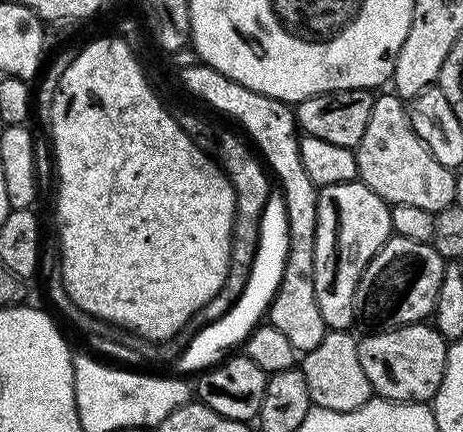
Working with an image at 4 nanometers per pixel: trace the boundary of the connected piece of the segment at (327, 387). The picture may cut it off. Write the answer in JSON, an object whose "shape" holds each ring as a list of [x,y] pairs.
{"shape":[[[353,331],[331,332],[312,351],[301,357],[300,367],[304,374],[304,382],[308,382],[308,394],[311,405],[324,410],[356,410],[364,406],[372,398],[372,389],[360,366],[358,353],[359,337]]]}

